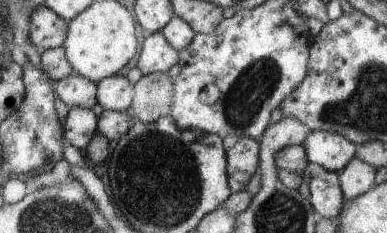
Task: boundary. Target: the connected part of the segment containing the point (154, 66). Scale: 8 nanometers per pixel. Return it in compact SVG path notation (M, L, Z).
M161 32L146 34L137 59L137 67L142 71L143 76L153 72L167 72L179 61L179 52Z

